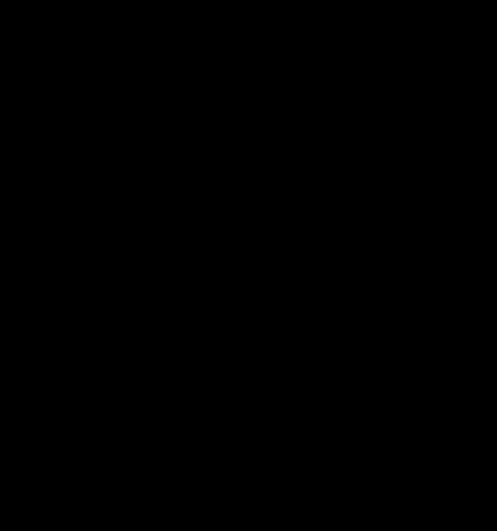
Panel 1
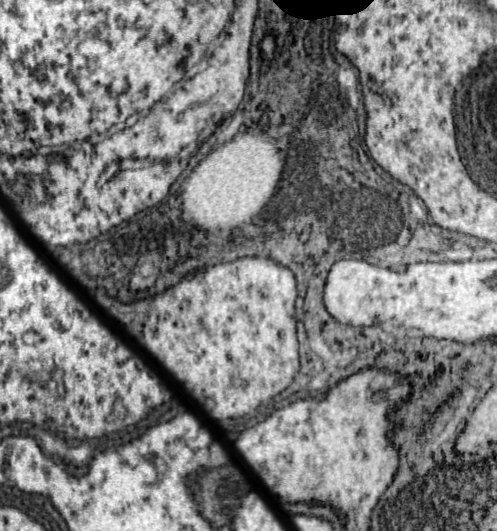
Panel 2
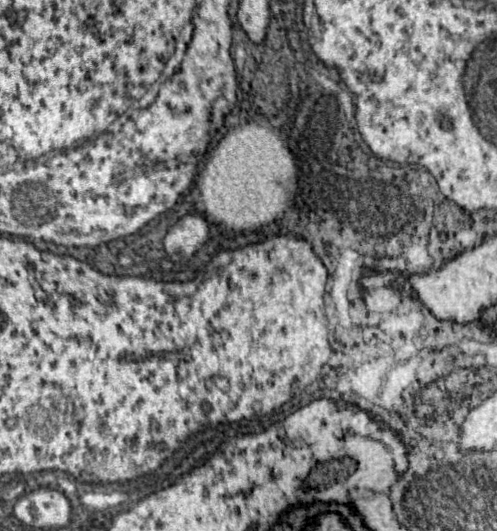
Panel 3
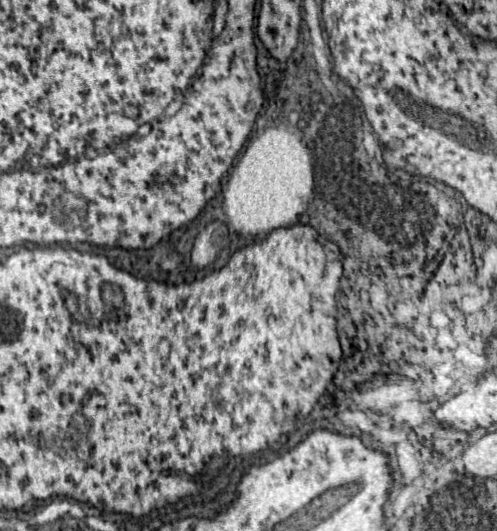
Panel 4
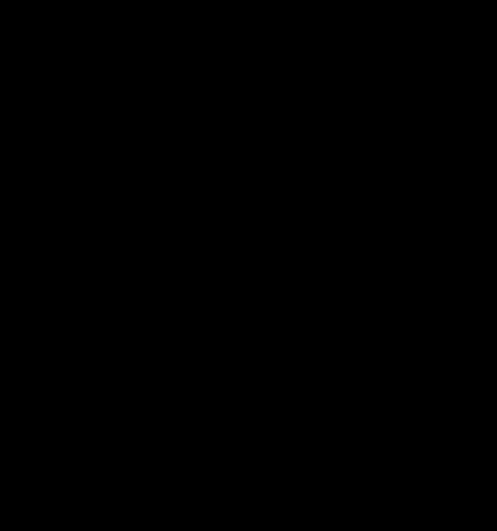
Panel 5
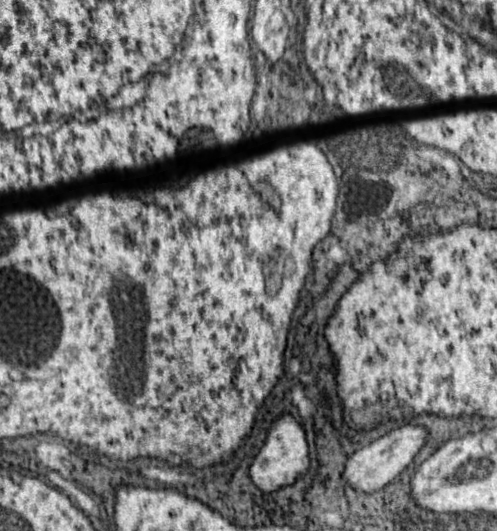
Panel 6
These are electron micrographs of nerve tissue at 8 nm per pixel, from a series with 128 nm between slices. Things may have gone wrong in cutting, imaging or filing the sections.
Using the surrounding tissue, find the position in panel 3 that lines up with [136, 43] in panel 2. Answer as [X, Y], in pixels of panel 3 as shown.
[124, 45]

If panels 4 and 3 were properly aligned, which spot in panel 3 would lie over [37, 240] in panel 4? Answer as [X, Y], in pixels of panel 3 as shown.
[5, 236]

